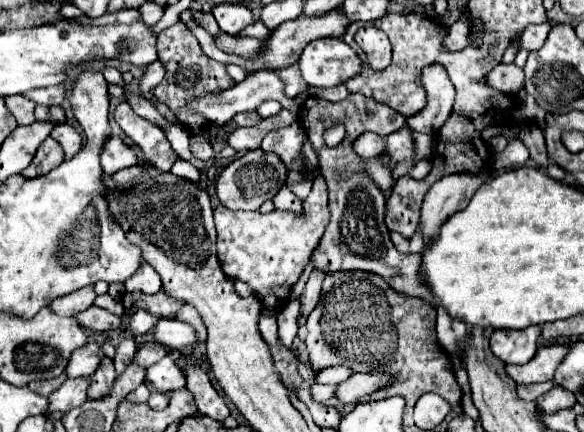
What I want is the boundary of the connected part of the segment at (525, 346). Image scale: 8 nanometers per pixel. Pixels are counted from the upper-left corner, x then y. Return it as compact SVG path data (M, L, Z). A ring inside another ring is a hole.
M532 325L524 331L494 331L490 337L490 349L494 357L504 363L528 363L538 351L540 327Z

